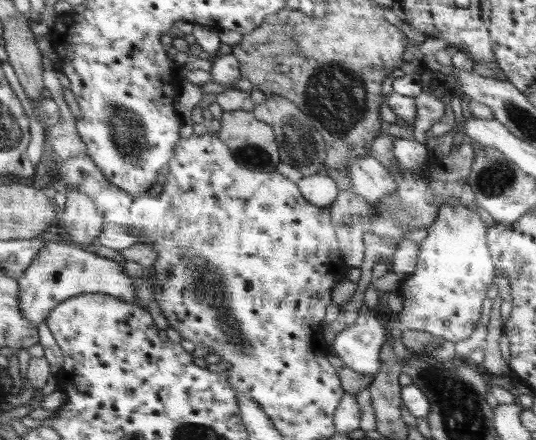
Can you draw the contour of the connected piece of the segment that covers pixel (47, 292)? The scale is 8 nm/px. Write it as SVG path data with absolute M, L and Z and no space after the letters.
M55 236L44 250L40 251L26 275L19 279L21 285L21 308L26 317L37 327L48 321L54 309L70 298L86 293L107 293L124 301L139 304L136 279L128 277L122 263L101 257L96 252L84 250L78 244L56 241Z

